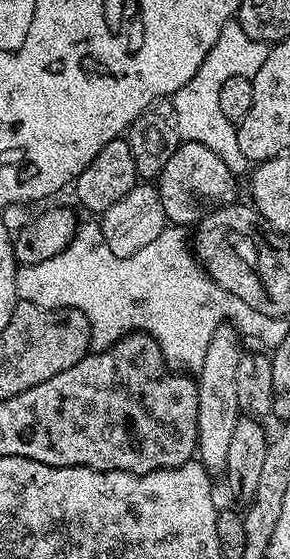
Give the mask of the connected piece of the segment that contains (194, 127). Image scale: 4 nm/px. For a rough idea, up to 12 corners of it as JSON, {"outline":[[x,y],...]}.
{"outline":[[228,22],[171,95],[178,135],[244,175],[251,164],[219,109],[231,76],[253,79],[270,47]]}

